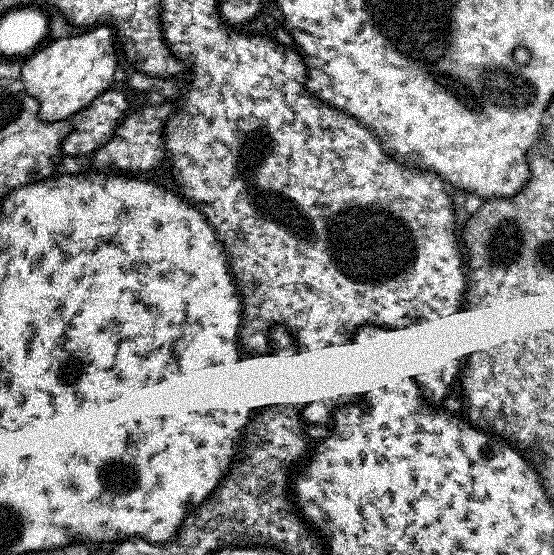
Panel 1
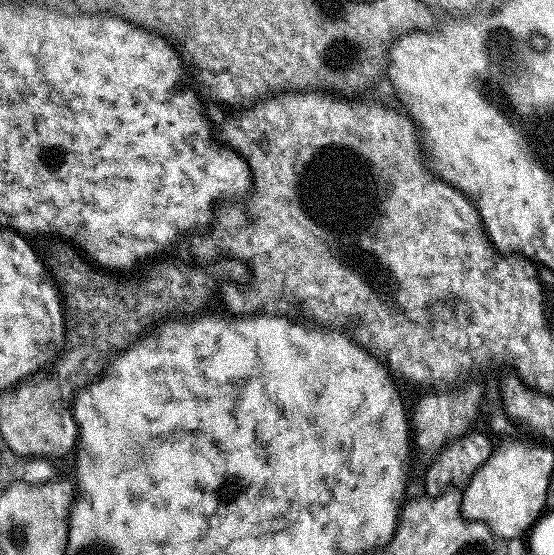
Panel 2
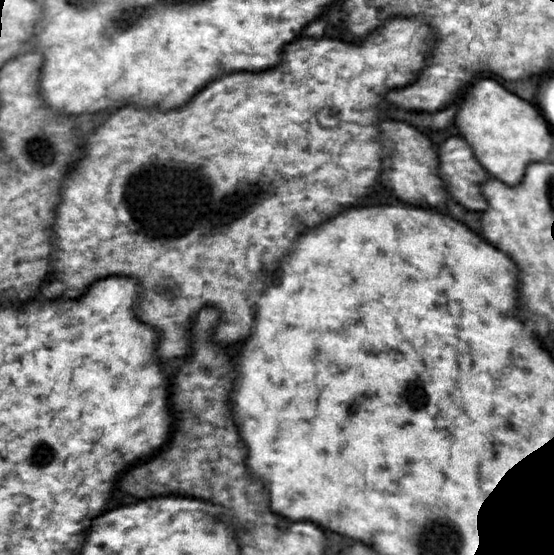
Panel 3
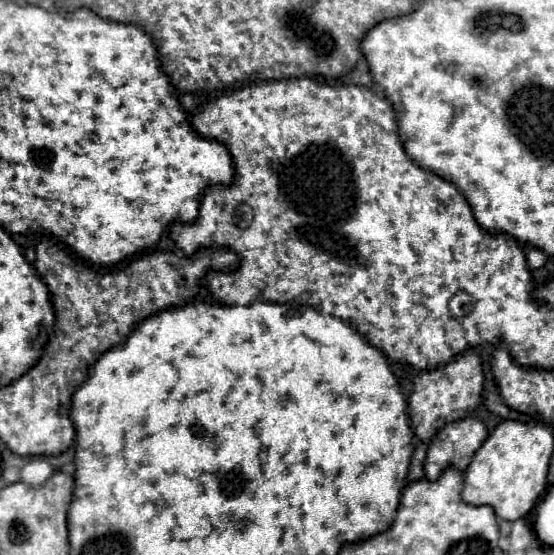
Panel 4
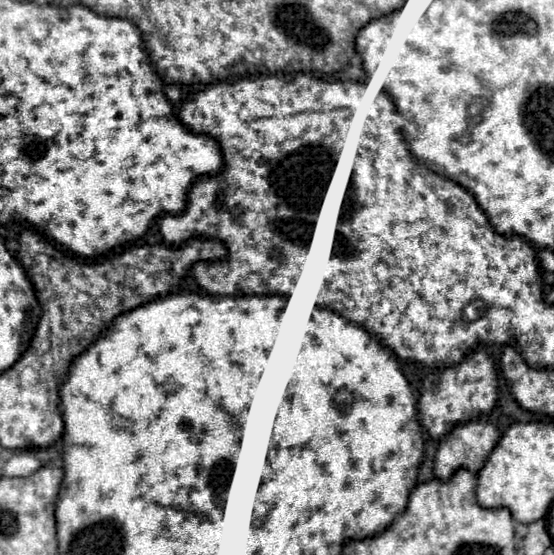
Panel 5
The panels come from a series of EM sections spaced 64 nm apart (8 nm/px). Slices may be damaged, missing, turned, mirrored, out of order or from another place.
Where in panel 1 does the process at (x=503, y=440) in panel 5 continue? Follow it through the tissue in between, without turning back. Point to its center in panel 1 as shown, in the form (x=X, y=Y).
(x=66, y=74)

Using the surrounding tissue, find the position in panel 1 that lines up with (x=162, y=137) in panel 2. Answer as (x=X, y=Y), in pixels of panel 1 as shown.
(x=435, y=464)

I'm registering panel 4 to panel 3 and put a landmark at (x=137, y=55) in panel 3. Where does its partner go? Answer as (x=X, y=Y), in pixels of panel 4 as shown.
(x=449, y=103)

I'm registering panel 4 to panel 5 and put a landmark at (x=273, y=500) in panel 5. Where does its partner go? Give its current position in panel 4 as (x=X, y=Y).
(x=264, y=496)

